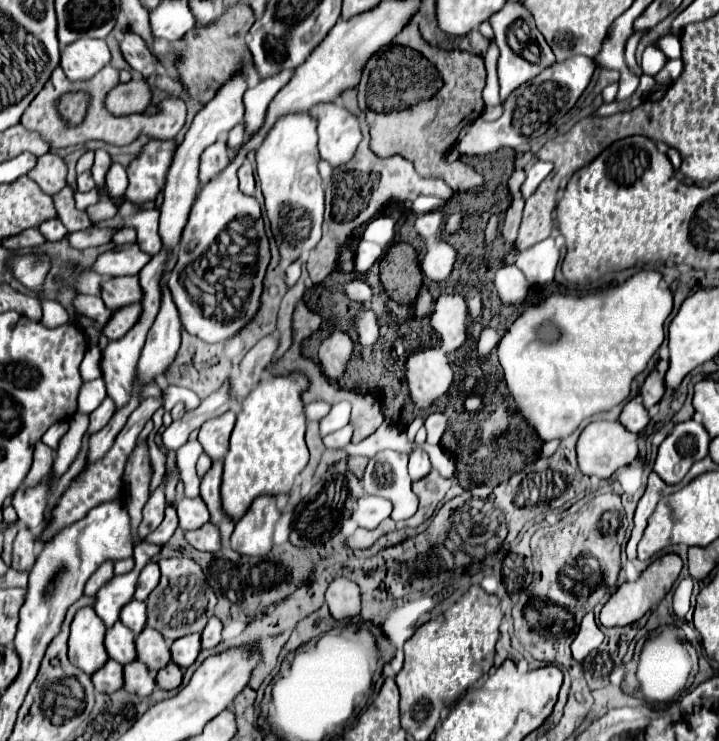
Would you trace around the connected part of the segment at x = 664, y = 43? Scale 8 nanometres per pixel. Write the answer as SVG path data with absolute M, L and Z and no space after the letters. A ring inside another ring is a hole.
M666 36L666 38L662 38L660 40L660 50L664 52L664 56L668 58L668 60L672 60L672 58L681 58L681 44L679 36Z

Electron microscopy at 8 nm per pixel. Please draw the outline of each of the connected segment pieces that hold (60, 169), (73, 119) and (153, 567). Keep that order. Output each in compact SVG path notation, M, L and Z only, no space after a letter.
M44 154L38 158L38 166L28 176L42 188L46 194L56 194L66 186L66 162L56 154Z
M66 92L58 100L60 118L70 126L78 126L86 116L88 104L90 104L90 96L86 92Z
M148 562L148 564L144 566L144 570L140 572L138 588L136 588L134 598L140 600L140 602L146 602L146 598L148 598L150 592L158 586L158 582L160 582L160 570L158 570L158 564Z

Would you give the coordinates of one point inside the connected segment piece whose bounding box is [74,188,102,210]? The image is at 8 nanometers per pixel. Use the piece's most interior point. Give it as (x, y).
(87, 199)

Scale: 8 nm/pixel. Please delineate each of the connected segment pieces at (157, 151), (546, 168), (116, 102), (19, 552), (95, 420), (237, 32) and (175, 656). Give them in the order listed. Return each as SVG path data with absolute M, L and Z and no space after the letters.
M150 140L144 152L128 166L128 190L126 200L134 204L144 204L156 200L158 192L164 188L166 172L172 164L174 140Z
M534 162L528 170L528 176L522 184L522 196L528 198L530 194L534 194L534 190L538 188L538 184L552 172L552 162Z
M144 80L118 84L106 98L108 110L116 116L144 114L150 104L152 104L152 92Z
M20 526L20 532L14 540L14 556L12 556L12 568L16 572L28 572L34 562L36 562L36 552L34 552L34 534Z
M104 398L104 402L90 414L90 426L88 426L88 432L94 434L98 432L100 428L104 428L108 424L108 420L112 418L112 414L116 412L116 402L112 398Z
M238 2L236 6L228 8L218 18L218 22L214 22L214 26L208 26L206 30L202 30L202 26L196 26L194 30L190 30L190 34L186 34L184 40L188 42L188 46L180 56L178 70L180 70L182 82L188 86L190 96L194 100L202 104L210 102L210 98L216 96L218 88L224 86L232 76L236 76L246 68L254 68L252 54L244 40L252 24L254 24L252 8L248 4Z
M190 634L186 638L178 638L178 642L172 642L172 662L176 662L180 668L188 668L196 662L202 646L200 646L200 634Z

